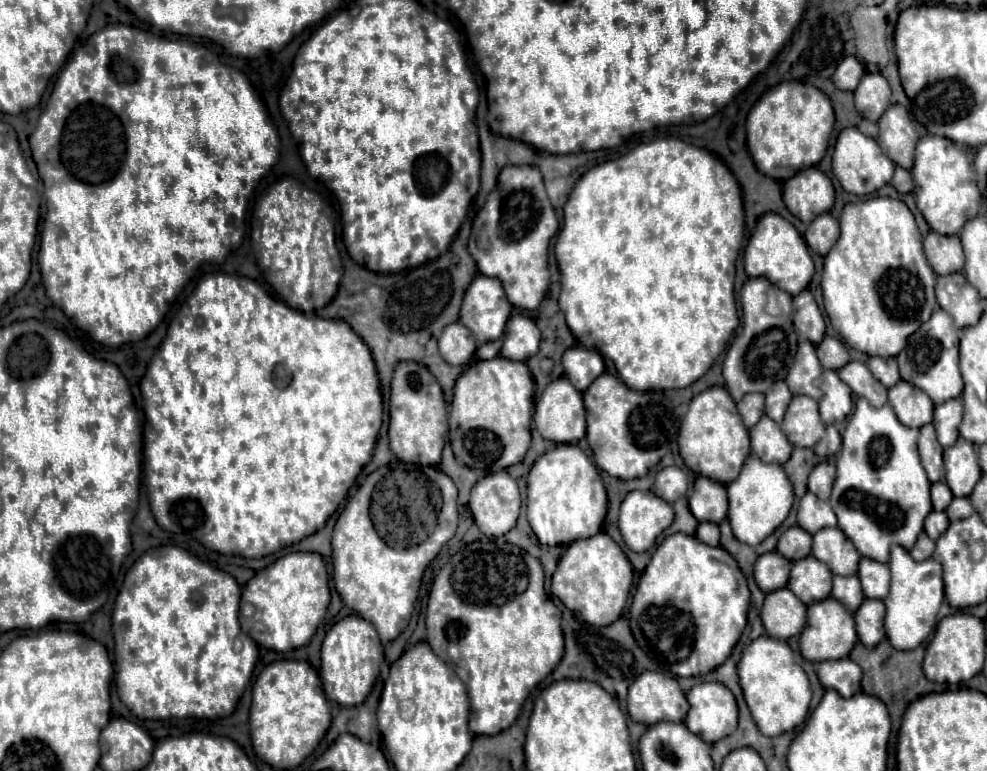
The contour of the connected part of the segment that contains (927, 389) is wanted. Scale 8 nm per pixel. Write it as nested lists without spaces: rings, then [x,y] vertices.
[[[936,309],[936,313],[932,313],[932,317],[908,339],[906,349],[896,357],[902,379],[924,389],[924,393],[932,397],[934,405],[942,405],[952,397],[960,397],[960,393],[964,391],[964,383],[958,369],[958,343],[960,333],[952,317],[944,313],[944,309]]]

